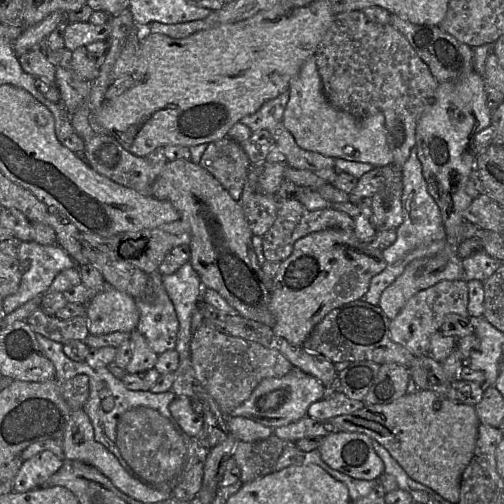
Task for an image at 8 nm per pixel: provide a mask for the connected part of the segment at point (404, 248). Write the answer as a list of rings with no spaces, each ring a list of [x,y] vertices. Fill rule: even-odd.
[[[416,145],[411,149],[409,158],[402,167],[402,183],[403,222],[396,228],[396,241],[382,251],[383,258],[387,263],[385,269],[371,279],[367,293],[361,298],[361,301],[374,306],[379,306],[382,292],[403,273],[409,263],[416,259],[435,256],[446,244],[446,233],[441,213],[434,199],[428,194],[421,163],[417,157]]]

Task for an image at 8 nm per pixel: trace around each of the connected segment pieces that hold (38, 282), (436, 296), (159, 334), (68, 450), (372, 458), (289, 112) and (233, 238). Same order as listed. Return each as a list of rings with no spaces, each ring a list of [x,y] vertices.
[[[34,240],[17,242],[17,250],[22,273],[21,283],[15,294],[4,299],[3,315],[12,313],[47,292],[60,272],[77,267],[59,244],[42,245]]]
[[[464,280],[441,281],[425,290],[413,295],[405,304],[400,313],[390,320],[390,339],[408,350],[414,357],[426,356],[429,354],[431,336],[441,330],[444,319],[450,314],[457,314],[468,317],[468,288]]]
[[[156,271],[149,274],[149,278],[150,301],[136,301],[140,313],[136,331],[146,338],[157,355],[161,355],[176,349],[179,320],[173,302],[163,286],[162,275]]]
[[[84,408],[74,410],[71,413],[63,438],[63,449],[65,459],[82,461],[97,468],[110,479],[117,489],[132,499],[142,503],[157,503],[173,497],[172,493],[151,488],[132,477],[121,465],[118,458],[95,440],[93,424]]]
[[[338,432],[323,439],[319,452],[322,461],[333,470],[354,479],[377,481],[384,473],[384,464],[376,454],[372,441],[365,434]]]
[[[314,55],[303,63],[288,90],[290,96],[282,123],[300,148],[334,159],[368,163],[373,167],[393,164],[393,154],[386,141],[383,113],[379,112],[360,119],[333,107],[323,93]]]
[[[190,160],[168,161],[152,185],[152,196],[158,200],[169,201],[179,212],[180,220],[189,225],[190,262],[203,284],[203,289],[217,291],[242,317],[272,328],[275,318],[268,308],[272,280],[265,276],[258,263],[252,245],[253,234],[239,202],[231,197],[212,174]]]

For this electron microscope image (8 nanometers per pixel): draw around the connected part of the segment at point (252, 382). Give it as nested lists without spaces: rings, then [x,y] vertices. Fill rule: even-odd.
[[[205,320],[192,335],[190,357],[196,378],[228,417],[231,410],[250,397],[263,379],[282,377],[294,368],[277,350],[266,348],[257,342],[223,334]]]

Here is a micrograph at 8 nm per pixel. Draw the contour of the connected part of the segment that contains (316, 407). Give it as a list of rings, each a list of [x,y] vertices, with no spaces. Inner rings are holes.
[[[335,391],[324,399],[311,404],[307,416],[312,419],[331,420],[336,416],[351,414],[364,406],[363,401],[351,400],[340,391]]]

